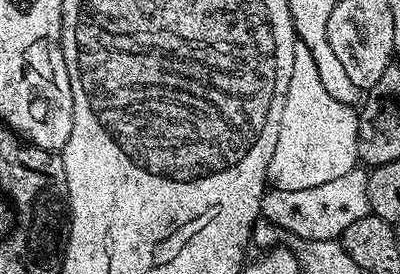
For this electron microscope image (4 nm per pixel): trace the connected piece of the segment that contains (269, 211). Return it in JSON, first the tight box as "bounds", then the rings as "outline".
{"bounds":[261,167,369,241],"outline":[[[355,167],[342,177],[310,189],[289,193],[280,187],[271,188],[264,194],[261,216],[302,238],[302,241],[335,240],[344,233],[346,227],[369,216],[368,174],[365,168]]]}

